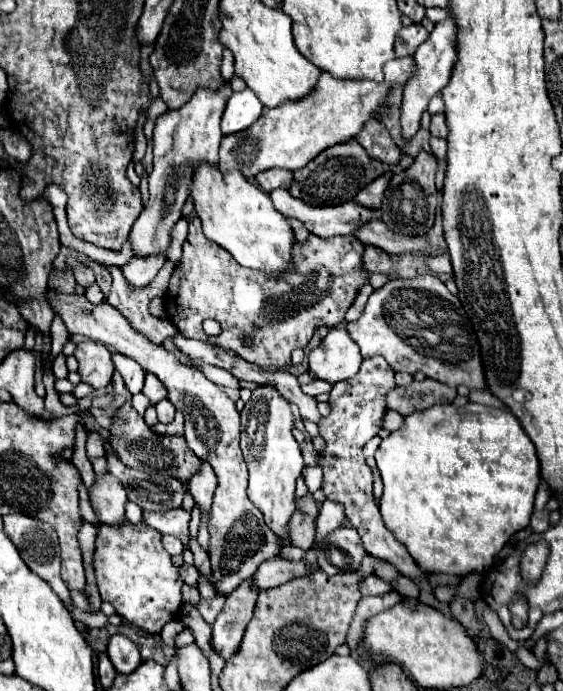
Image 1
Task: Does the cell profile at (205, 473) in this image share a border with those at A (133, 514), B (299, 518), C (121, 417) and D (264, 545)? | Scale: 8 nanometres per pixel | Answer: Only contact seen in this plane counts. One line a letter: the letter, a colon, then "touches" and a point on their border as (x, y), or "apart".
A: apart
B: apart
C: touches (196, 471)
D: touches (217, 483)

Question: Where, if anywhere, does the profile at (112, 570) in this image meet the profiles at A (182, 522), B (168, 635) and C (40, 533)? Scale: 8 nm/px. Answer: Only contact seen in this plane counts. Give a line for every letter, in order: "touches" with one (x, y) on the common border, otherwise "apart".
A: touches (152, 527)
B: touches (165, 624)
C: apart

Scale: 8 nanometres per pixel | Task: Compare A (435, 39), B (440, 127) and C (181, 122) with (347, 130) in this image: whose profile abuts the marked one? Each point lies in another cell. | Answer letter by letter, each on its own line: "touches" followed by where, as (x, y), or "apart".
A: touches (415, 72)
B: apart
C: touches (218, 150)

